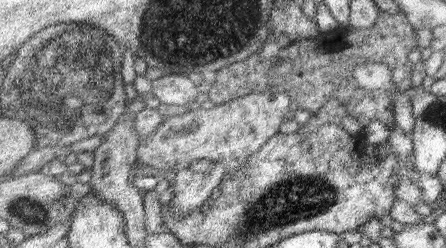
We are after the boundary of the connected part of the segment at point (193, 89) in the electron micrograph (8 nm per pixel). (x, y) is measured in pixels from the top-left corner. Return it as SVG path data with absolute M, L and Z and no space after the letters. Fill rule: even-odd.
M164 74L154 81L154 95L166 105L186 105L202 98L198 84L188 74Z

